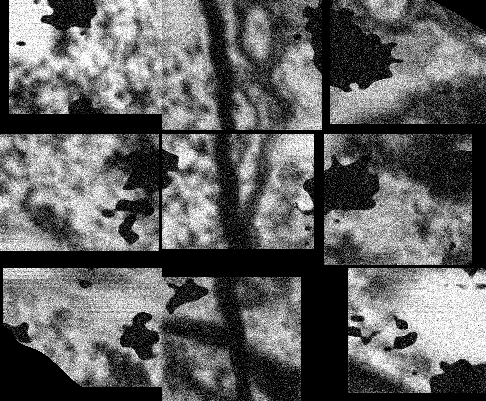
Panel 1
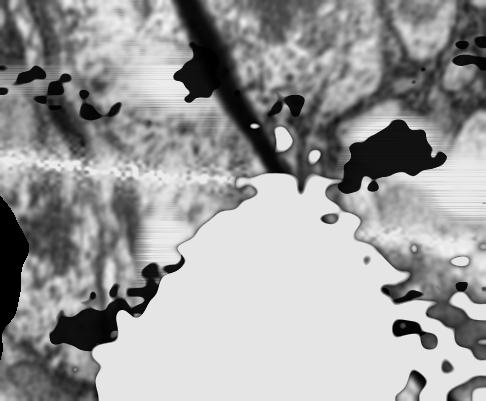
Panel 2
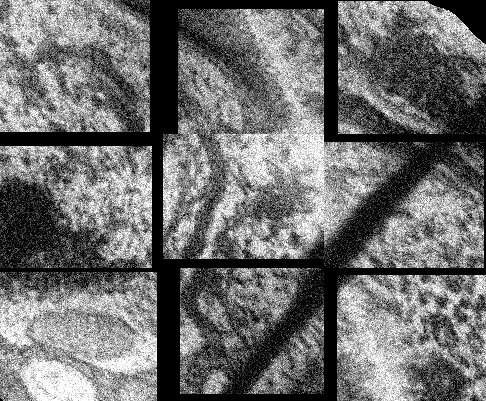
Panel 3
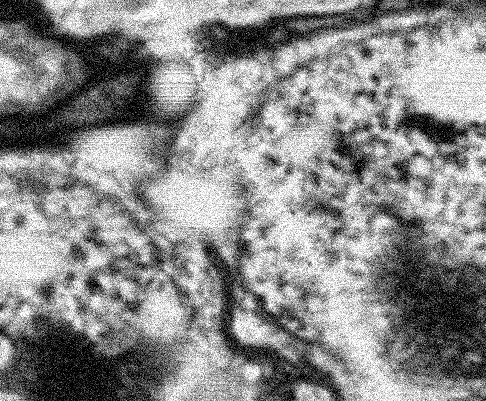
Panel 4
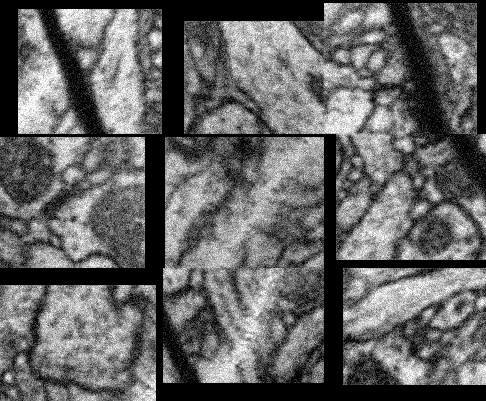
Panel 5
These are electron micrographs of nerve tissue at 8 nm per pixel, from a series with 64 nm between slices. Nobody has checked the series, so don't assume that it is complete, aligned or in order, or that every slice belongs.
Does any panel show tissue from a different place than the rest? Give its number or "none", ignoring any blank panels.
5

